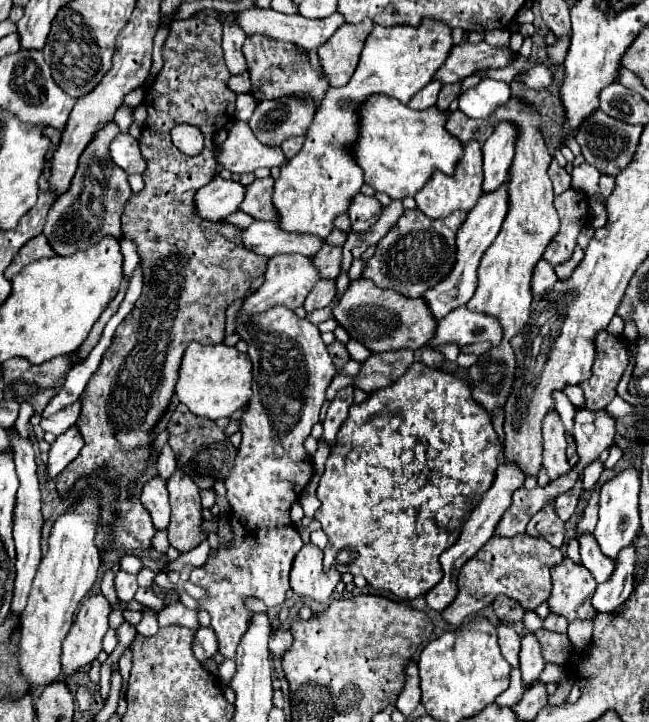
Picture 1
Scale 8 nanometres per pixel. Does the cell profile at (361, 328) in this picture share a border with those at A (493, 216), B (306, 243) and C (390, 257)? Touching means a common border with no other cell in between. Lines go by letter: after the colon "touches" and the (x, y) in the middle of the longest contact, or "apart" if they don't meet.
A: touches (429, 308)
B: apart
C: touches (391, 289)

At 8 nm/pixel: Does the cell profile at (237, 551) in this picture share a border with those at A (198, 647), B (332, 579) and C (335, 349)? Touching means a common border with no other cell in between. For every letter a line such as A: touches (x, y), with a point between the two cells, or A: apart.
A: touches (216, 637)
B: touches (292, 564)
C: touches (331, 358)

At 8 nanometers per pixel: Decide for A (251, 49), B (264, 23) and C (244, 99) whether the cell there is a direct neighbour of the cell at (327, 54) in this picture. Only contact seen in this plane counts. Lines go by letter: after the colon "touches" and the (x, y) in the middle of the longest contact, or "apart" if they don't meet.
A: touches (327, 79)
B: touches (331, 36)
C: apart

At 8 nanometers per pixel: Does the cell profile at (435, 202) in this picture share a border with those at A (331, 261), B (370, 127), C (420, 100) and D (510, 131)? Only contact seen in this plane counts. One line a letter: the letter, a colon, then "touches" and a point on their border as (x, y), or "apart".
A: apart
B: touches (443, 172)
C: apart
D: touches (482, 167)

